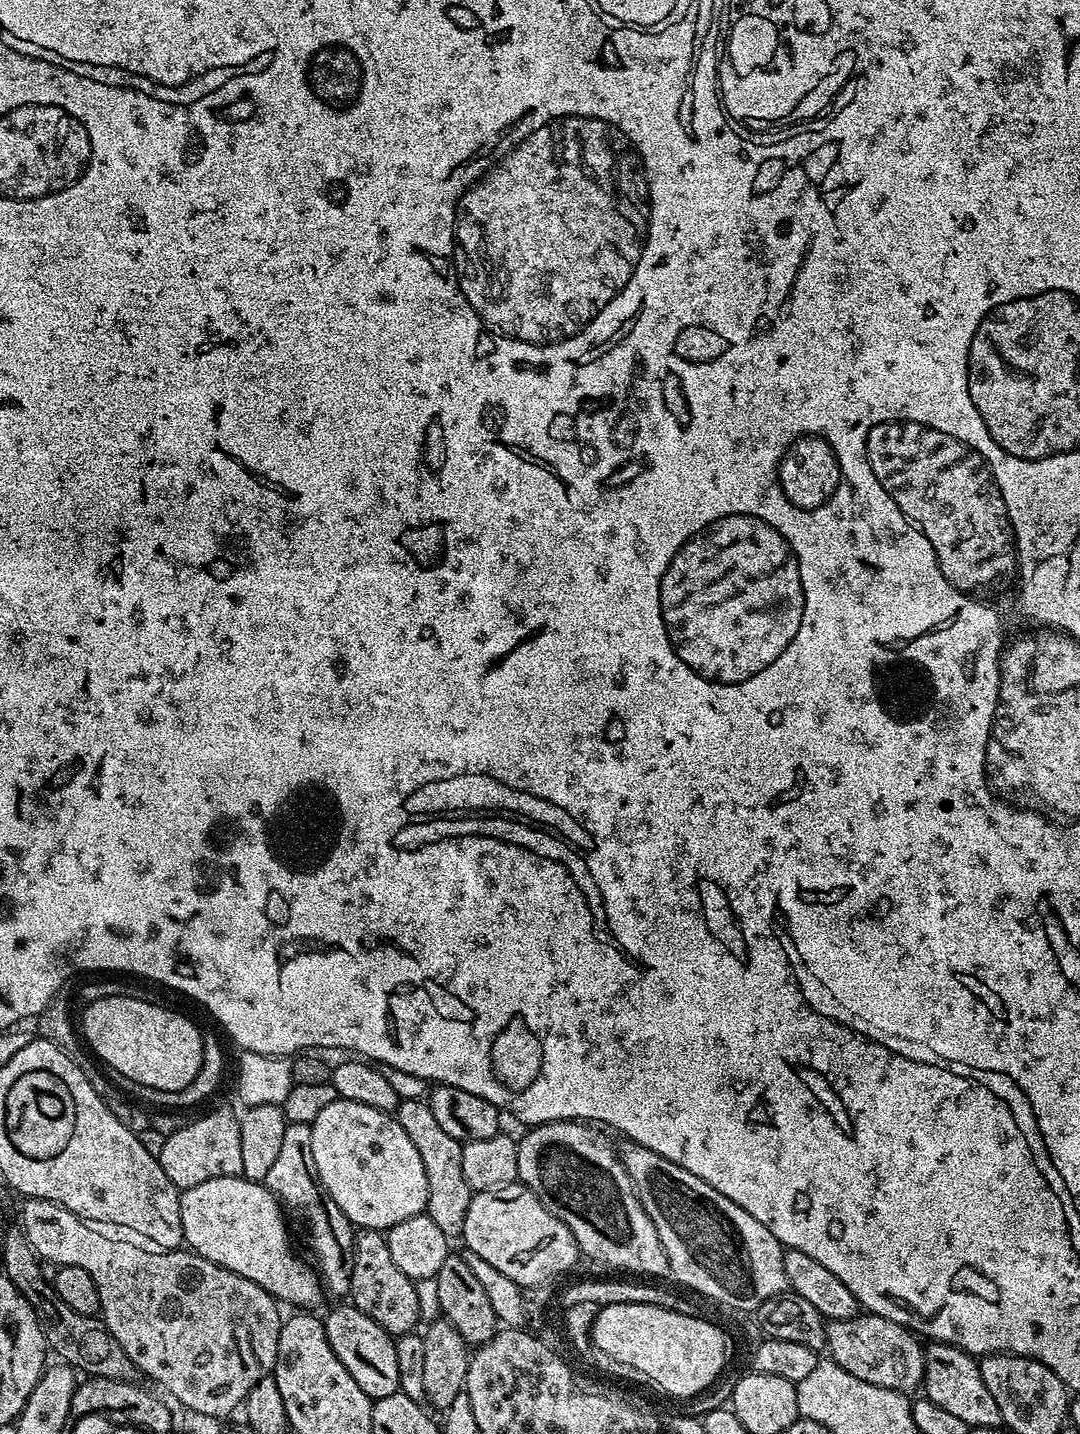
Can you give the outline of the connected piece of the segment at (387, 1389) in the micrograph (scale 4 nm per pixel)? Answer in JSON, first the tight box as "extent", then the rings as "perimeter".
{"extent":[322,1302,400,1401],"perimeter":[[[351,1302],[337,1304],[340,1305],[328,1317],[323,1317],[322,1323],[334,1354],[338,1354],[338,1362],[350,1370],[350,1378],[358,1382],[358,1390],[362,1390],[362,1394],[366,1394],[372,1401],[390,1398],[390,1394],[400,1391],[394,1337],[382,1330],[374,1318],[366,1318],[366,1314],[362,1314],[362,1310],[358,1310]]]}

